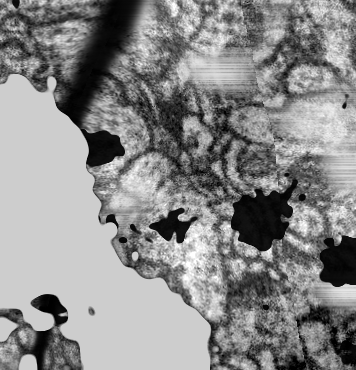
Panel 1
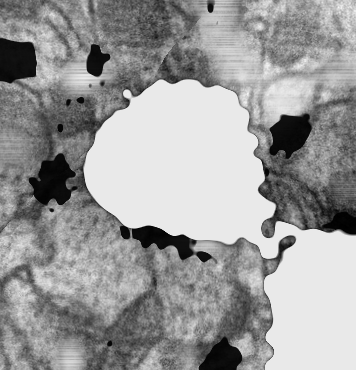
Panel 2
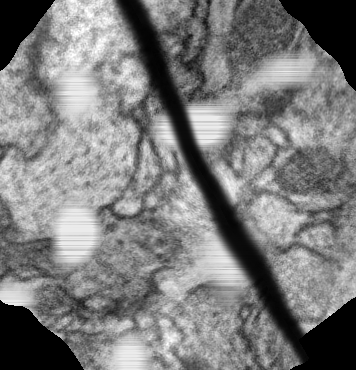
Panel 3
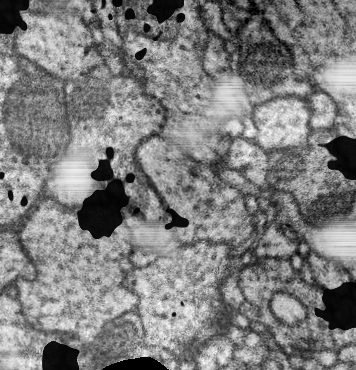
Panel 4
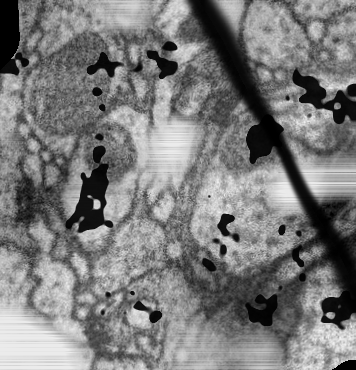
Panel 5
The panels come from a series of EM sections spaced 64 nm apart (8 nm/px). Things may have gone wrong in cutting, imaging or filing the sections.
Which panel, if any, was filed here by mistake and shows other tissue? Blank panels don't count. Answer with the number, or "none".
5

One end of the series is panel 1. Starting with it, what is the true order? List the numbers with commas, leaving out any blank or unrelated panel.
1, 3, 2, 4

